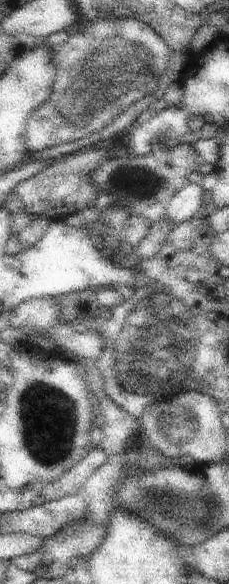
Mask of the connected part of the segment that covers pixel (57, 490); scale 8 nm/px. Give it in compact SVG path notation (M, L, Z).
M100 447L92 449L84 459L80 459L74 467L70 467L60 479L44 485L42 497L46 501L60 501L76 495L86 483L86 479L90 479L106 463L106 459L108 459L108 453L104 449Z

